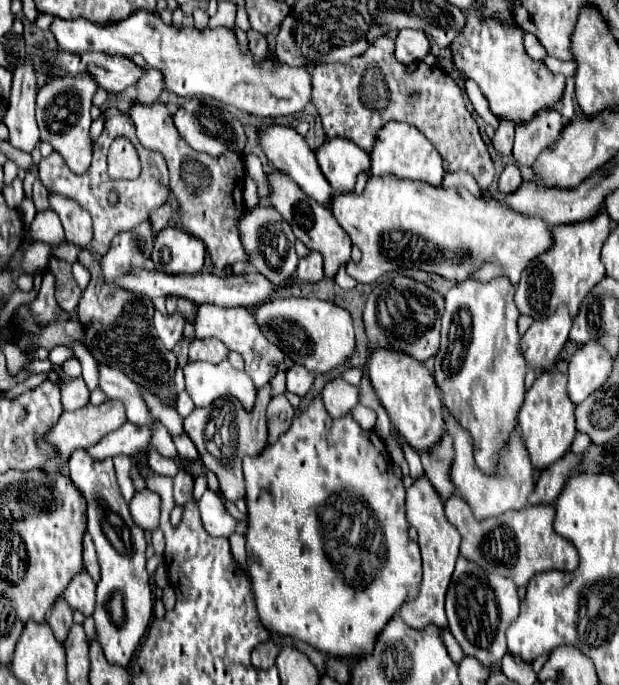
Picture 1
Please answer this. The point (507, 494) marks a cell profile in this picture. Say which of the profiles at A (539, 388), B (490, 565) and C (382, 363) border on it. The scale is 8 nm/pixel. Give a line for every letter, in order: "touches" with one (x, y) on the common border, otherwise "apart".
A: touches (525, 448)
B: touches (489, 517)
C: touches (444, 423)

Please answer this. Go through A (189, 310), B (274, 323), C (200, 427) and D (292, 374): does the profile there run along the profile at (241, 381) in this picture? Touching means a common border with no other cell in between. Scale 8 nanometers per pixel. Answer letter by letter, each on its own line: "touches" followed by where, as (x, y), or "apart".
A: apart
B: apart
C: touches (235, 400)
D: apart

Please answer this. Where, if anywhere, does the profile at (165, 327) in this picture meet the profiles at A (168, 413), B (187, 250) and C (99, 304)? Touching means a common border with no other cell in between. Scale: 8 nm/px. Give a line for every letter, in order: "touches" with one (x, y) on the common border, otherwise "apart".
A: apart
B: apart
C: touches (157, 335)

